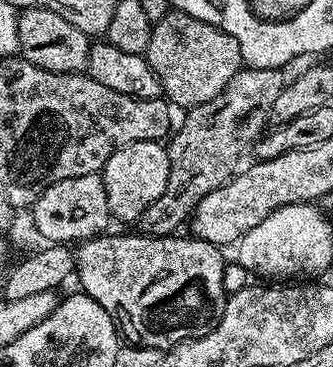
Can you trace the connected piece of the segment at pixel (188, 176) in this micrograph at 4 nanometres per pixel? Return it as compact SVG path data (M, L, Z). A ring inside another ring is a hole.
M244 66L235 74L232 82L228 82L228 86L224 86L224 90L220 90L220 94L216 94L216 98L212 98L212 102L204 102L200 106L189 109L183 115L186 117L183 118L182 125L179 128L177 125L176 131L168 140L170 154L168 186L162 197L156 202L152 202L152 206L148 206L148 210L144 210L144 214L137 220L136 228L141 235L175 235L181 229L178 227L182 223L183 227L193 217L195 206L208 194L212 194L212 190L216 190L235 175L236 169L239 167L238 159L245 152L247 155L248 149L263 132L267 131L268 125L271 123L276 98L280 98L280 90L284 83L282 75L284 72L280 68L247 68Z

